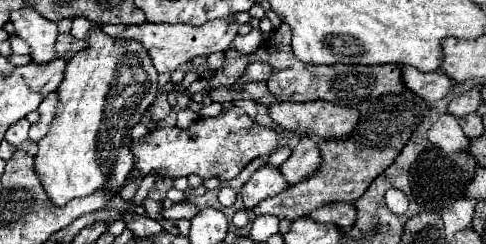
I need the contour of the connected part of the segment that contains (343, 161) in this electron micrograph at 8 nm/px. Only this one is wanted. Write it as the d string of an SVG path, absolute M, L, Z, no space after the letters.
M282 23L278 29L274 29L274 35L258 47L256 53L240 55L234 49L226 51L224 65L214 73L214 77L210 77L208 81L192 83L188 86L188 91L198 93L212 87L232 85L240 79L250 63L260 61L272 67L268 87L272 95L278 95L278 99L282 101L308 103L314 101L314 89L319 89L319 97L324 101L350 108L362 105L362 117L356 127L356 135L342 143L322 141L322 171L318 171L318 175L306 179L308 183L296 183L288 187L282 195L266 199L252 209L256 215L274 215L278 219L296 221L310 215L310 211L316 207L330 203L354 203L356 199L360 199L370 183L378 175L382 175L382 171L386 171L386 167L390 167L390 163L400 155L410 135L428 115L430 105L404 85L402 65L312 65L300 61L294 55L294 51L290 49L290 37L290 27Z

